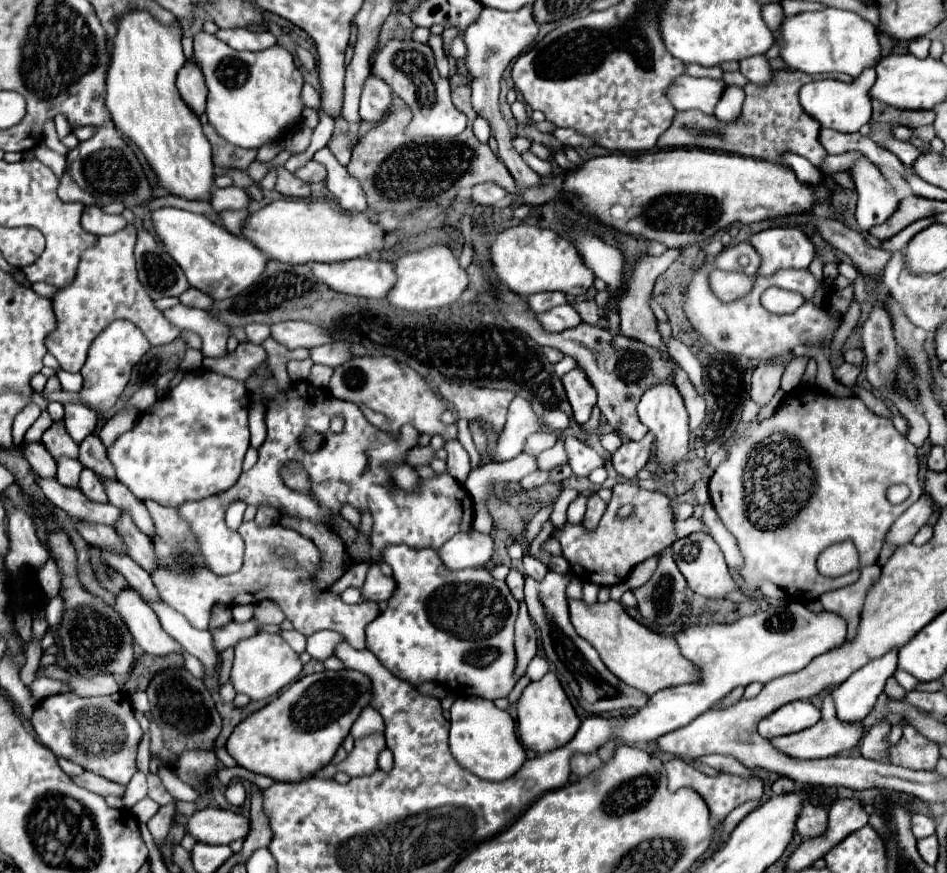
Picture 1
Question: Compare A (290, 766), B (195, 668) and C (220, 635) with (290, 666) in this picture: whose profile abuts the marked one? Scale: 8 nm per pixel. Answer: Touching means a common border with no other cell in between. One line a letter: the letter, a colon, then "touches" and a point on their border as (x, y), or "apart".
A: touches (290, 684)
B: apart
C: touches (245, 638)

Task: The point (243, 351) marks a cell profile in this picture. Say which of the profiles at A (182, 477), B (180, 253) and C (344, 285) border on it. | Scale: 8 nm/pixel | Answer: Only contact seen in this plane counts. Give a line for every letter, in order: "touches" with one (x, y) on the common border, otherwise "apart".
A: touches (226, 375)
B: apart
C: apart

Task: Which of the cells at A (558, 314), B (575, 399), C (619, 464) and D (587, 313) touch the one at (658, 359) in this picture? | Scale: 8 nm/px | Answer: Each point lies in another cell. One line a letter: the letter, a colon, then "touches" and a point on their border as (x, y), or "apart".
A: touches (553, 332)
B: touches (589, 382)
C: touches (636, 440)
D: touches (591, 324)

